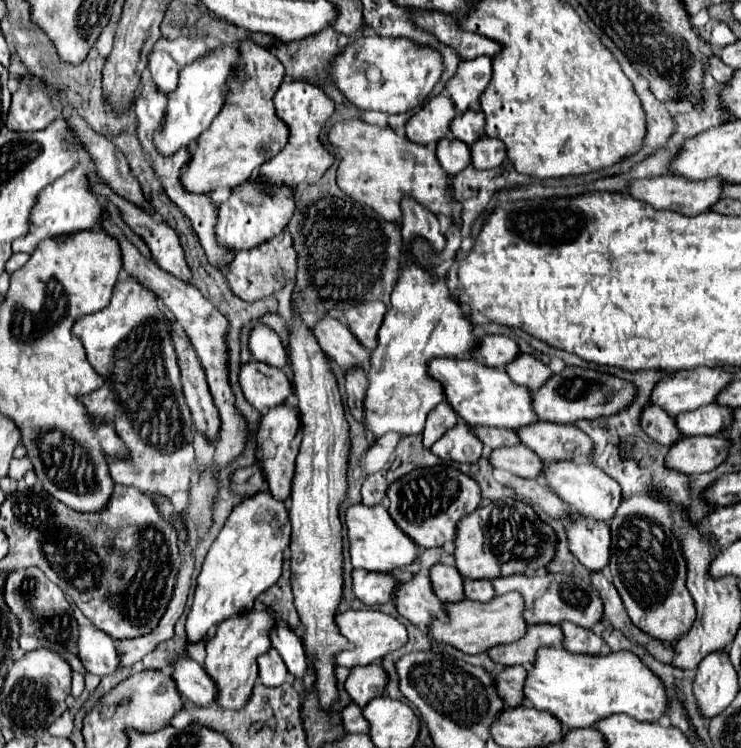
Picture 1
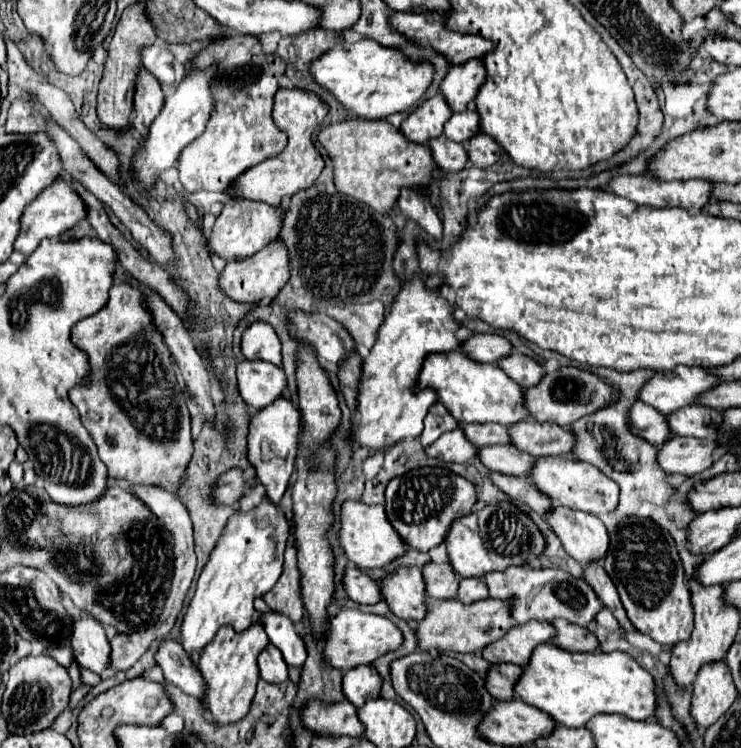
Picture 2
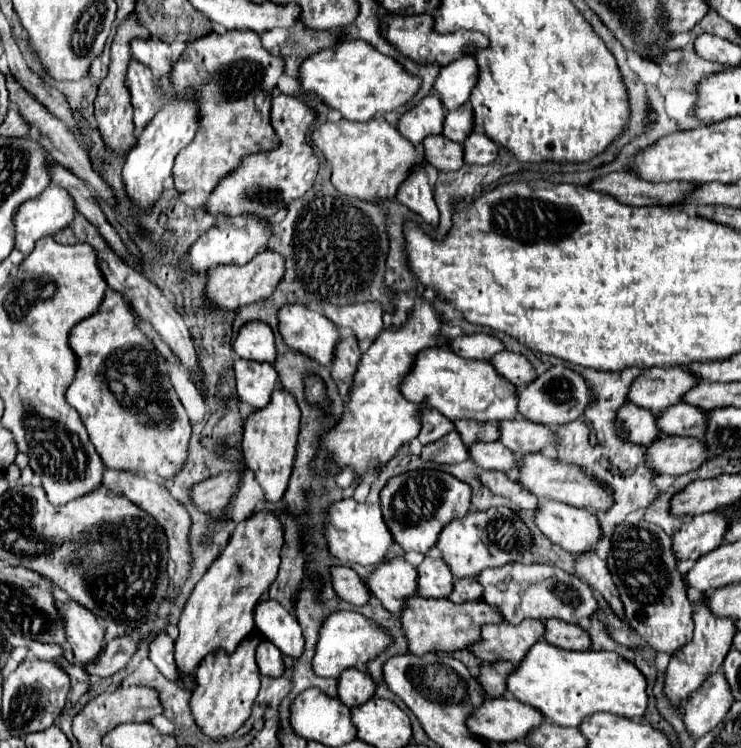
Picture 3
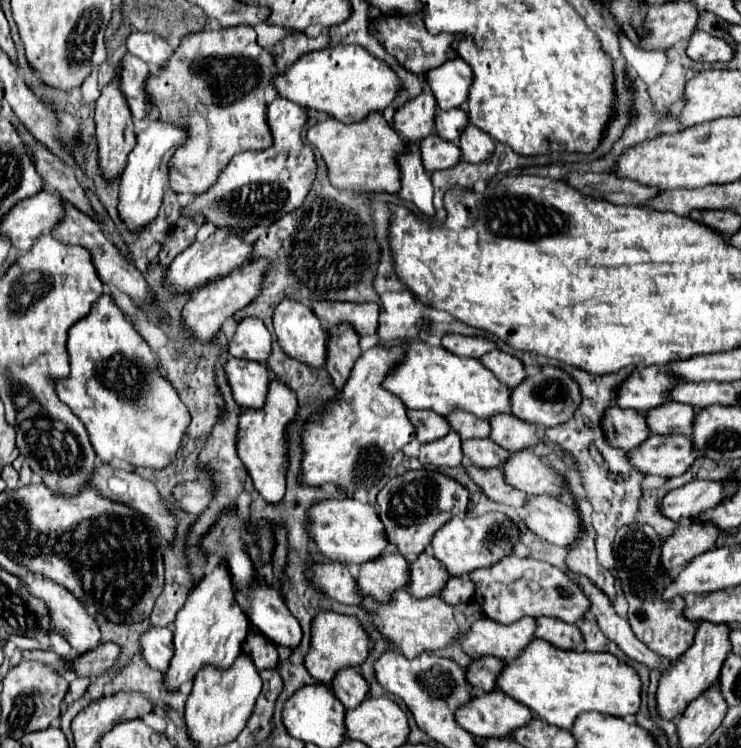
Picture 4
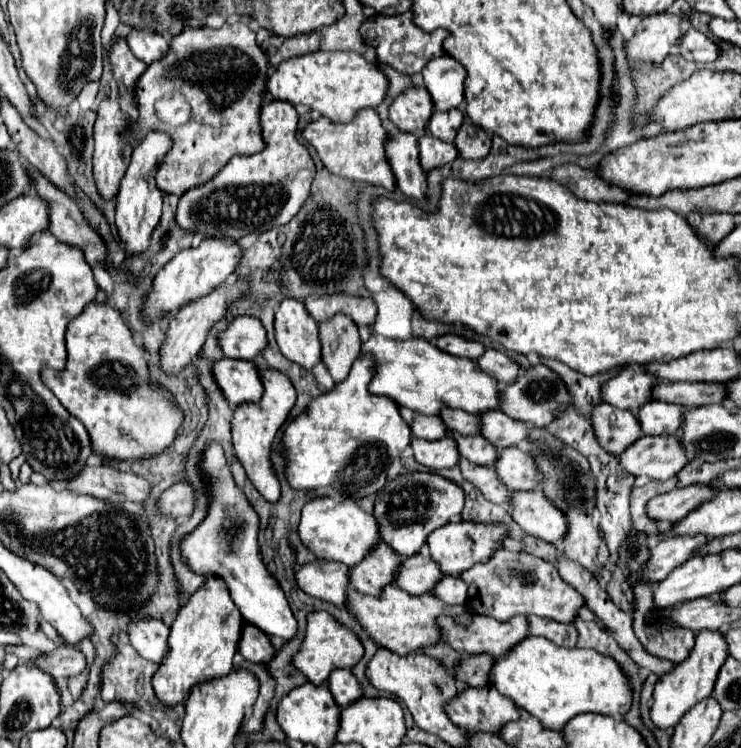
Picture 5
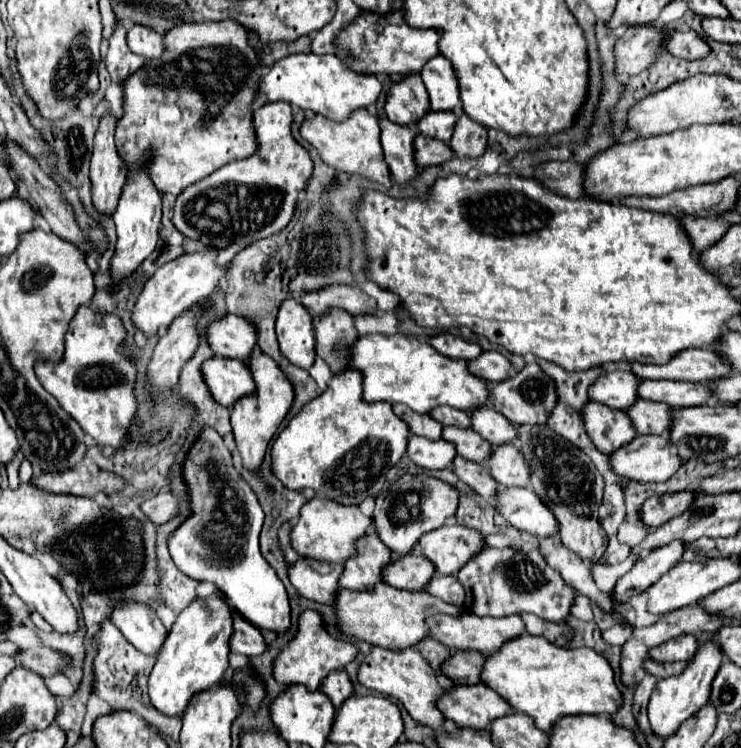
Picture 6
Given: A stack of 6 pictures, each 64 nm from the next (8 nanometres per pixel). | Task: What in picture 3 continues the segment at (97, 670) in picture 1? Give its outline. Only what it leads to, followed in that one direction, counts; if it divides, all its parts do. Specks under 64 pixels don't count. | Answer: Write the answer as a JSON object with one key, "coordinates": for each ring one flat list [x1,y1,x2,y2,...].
{"coordinates":[[72,600,68,604,58,602,62,618,66,622,66,638,72,646,76,662,82,666,96,664,104,650,104,626,102,622,84,606,76,606]]}

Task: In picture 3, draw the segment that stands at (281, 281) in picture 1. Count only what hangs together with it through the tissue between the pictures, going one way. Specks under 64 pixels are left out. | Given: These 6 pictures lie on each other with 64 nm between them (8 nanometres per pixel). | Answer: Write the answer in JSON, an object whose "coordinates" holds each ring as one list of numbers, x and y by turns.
{"coordinates":[[264,248,248,264,242,264,242,266,228,264,228,266,218,266,216,270,212,270,206,284,206,298,220,308,238,310,252,302,266,300,276,290,278,282,284,278,284,272,286,272,284,256,270,248]]}

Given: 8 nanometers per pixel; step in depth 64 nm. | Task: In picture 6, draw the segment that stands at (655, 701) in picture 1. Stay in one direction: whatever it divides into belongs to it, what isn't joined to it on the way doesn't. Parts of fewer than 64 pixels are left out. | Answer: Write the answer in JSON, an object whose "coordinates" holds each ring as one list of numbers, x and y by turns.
{"coordinates":[[520,634,518,638,510,640,502,650,490,658,486,658,484,670,482,670,482,682,496,690,516,712,528,714,534,718,536,726,544,732,552,730,552,726,564,718,574,714,616,714,622,706,622,692,616,684,614,668,610,662,600,656,598,652,590,648,560,648,552,642,548,642,542,636,530,636]]}

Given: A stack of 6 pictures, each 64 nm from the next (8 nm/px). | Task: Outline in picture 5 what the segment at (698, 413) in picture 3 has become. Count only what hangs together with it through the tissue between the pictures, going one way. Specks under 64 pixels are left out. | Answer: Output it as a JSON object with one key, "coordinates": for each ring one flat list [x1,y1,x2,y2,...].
{"coordinates":[[650,402,638,412,642,434,678,434,684,424,684,408,668,402]]}

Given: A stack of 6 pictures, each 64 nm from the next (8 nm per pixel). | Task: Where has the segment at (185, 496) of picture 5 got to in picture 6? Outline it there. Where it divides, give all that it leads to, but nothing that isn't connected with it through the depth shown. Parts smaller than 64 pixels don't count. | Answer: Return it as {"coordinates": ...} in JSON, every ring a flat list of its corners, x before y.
{"coordinates":[[170,490,156,494,154,498,146,500,142,504,142,512,154,522,154,524,166,524,178,514,178,496]]}

